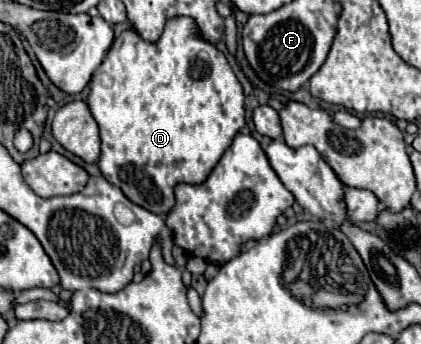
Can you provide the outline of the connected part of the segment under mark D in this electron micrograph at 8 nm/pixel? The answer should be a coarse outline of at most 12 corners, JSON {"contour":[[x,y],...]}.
{"contour":[[191,17],[93,73],[99,169],[167,215],[245,125]]}

